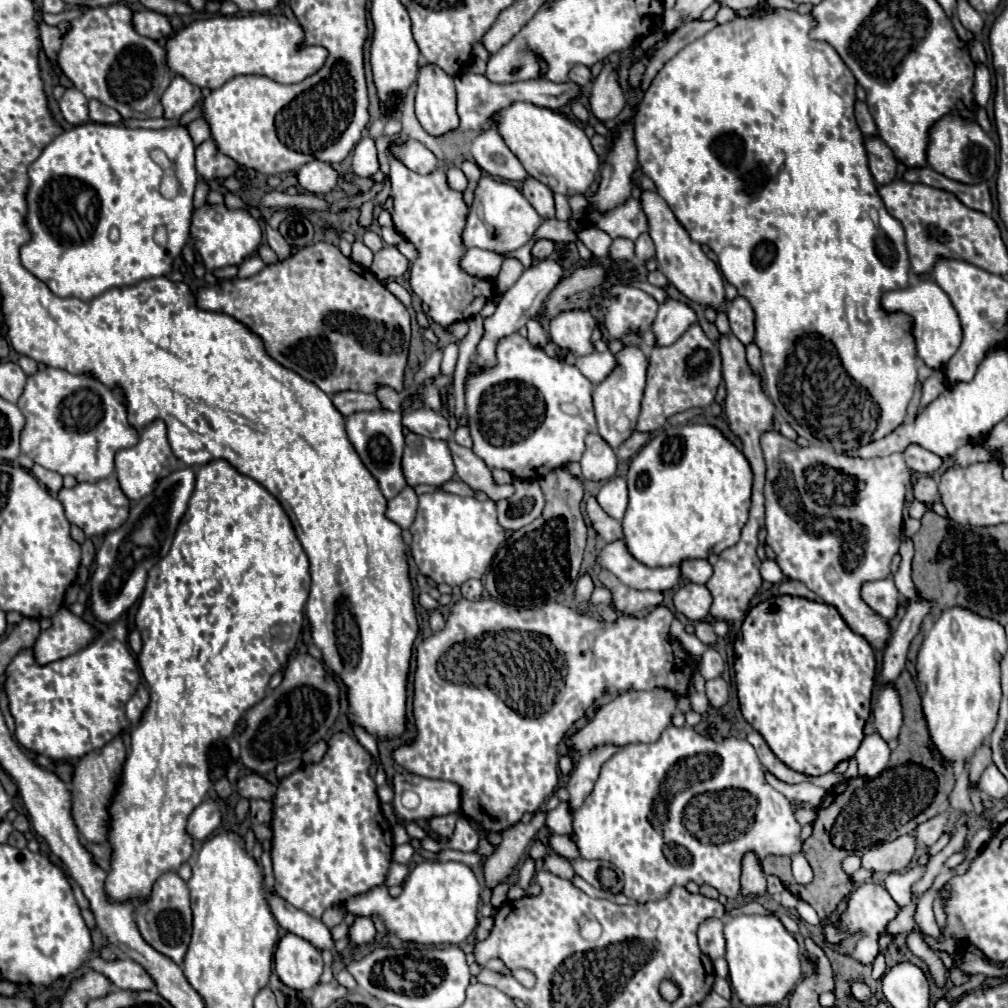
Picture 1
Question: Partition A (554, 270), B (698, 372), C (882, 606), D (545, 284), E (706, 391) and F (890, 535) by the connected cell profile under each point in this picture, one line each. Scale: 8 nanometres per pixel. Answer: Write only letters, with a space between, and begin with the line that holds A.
A D
B E
C
F

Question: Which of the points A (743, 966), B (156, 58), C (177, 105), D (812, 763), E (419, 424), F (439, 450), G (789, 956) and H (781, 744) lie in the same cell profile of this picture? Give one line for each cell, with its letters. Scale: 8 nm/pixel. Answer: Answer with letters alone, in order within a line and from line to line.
A G
B
C
D H
E
F

